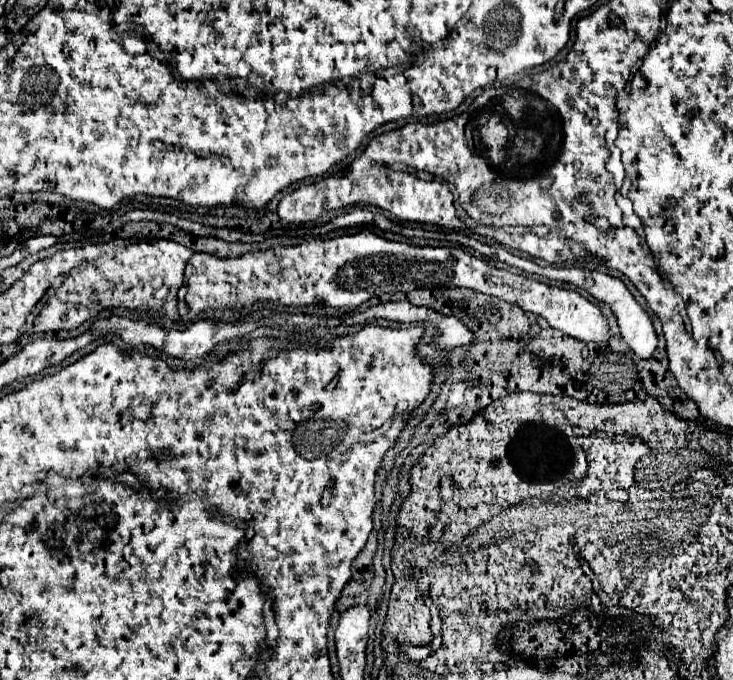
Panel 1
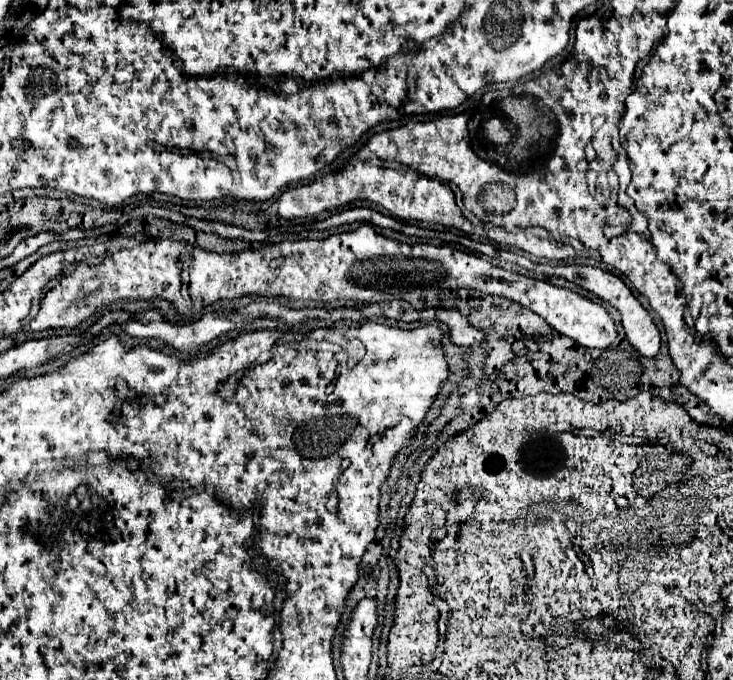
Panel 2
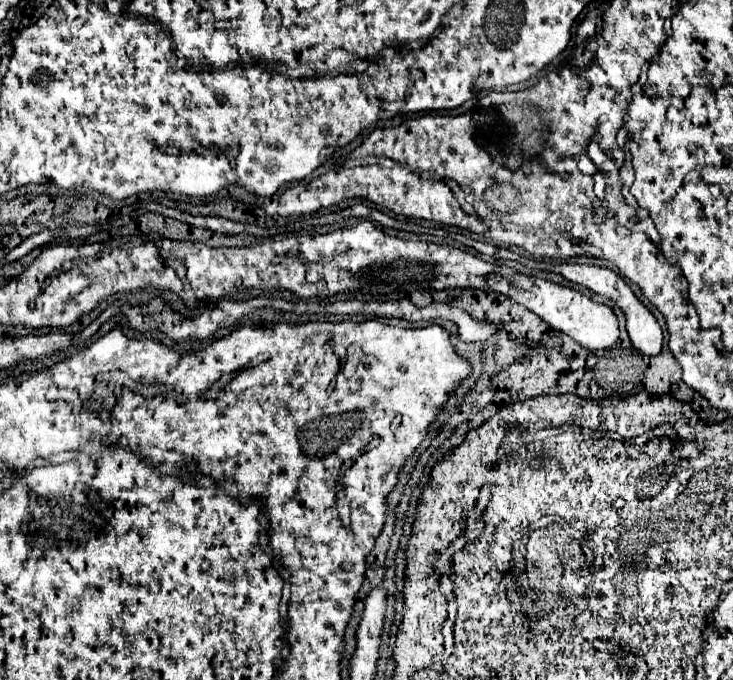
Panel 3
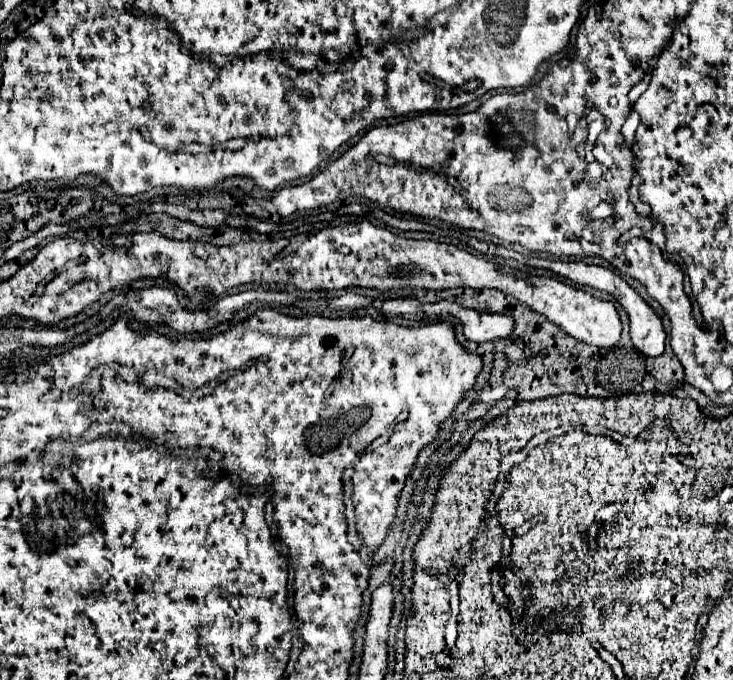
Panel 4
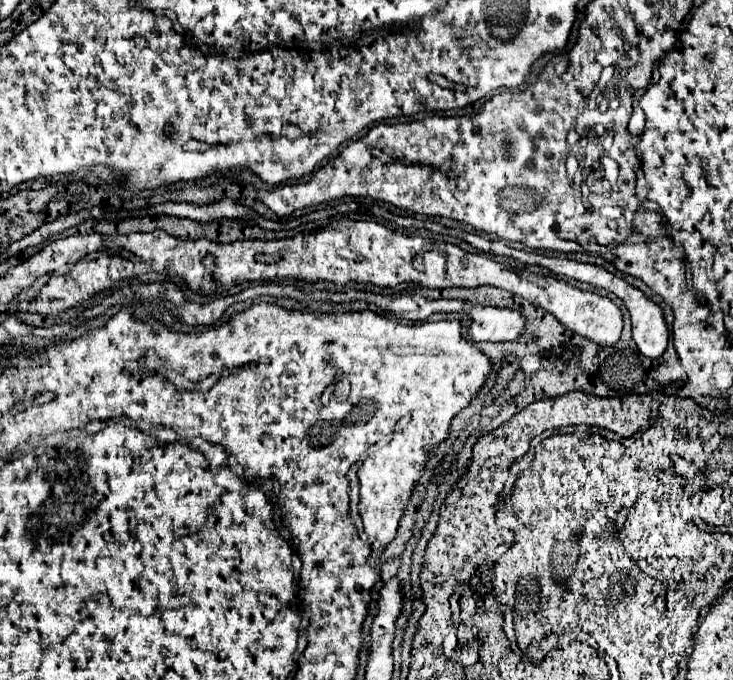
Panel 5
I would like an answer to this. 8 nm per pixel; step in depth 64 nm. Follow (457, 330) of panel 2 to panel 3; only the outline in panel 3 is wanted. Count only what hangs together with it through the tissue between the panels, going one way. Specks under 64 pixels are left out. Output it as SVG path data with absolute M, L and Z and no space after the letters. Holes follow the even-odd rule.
M440 304L440 318L452 320L458 326L458 338L462 342L482 342L482 340L490 338L496 330L496 326L486 324L486 322L476 322L464 310L456 310L456 308L444 306L444 304Z

